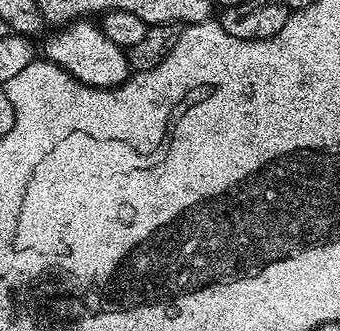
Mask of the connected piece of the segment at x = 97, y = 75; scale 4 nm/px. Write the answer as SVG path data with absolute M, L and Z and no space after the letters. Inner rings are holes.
M76 20L68 22L66 26L51 32L51 35L44 40L43 46L41 42L41 54L44 59L53 64L57 64L65 72L69 72L71 77L76 78L81 84L86 86L102 86L104 88L114 88L120 86L126 80L126 72L129 69L128 55L125 53L124 47L113 44L113 40L109 40L109 36L103 34L102 29L98 25L95 26L91 20Z

